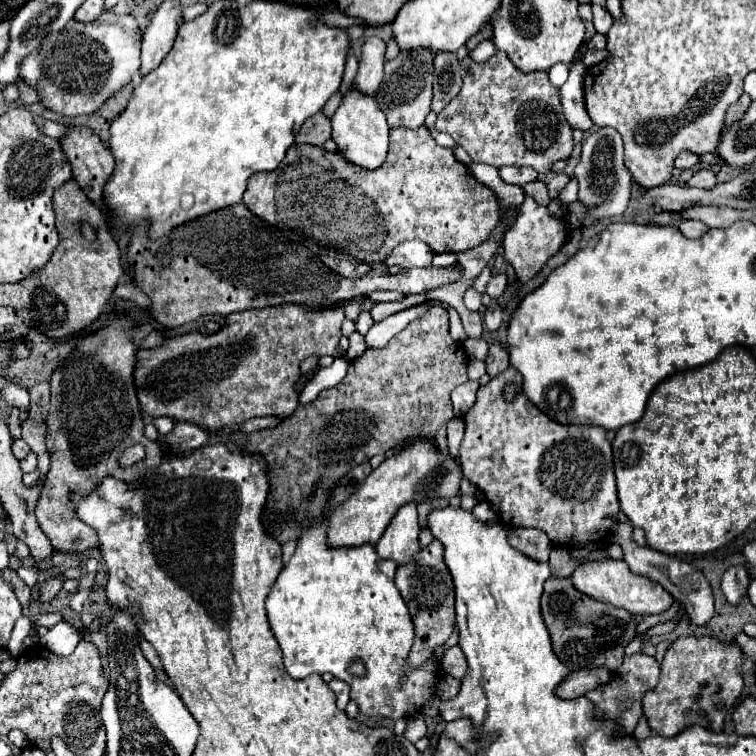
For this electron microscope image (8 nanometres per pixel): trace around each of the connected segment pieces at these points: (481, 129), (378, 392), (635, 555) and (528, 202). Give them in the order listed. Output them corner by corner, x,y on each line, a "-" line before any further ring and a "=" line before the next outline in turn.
497,50
485,62
473,62
469,56
465,56
461,60
461,76
463,76
461,92
441,110
435,128
439,132
447,132
459,146
463,146
473,162
483,162
495,168
531,166
537,172
545,174
557,160
569,158
573,150
571,126
563,116
559,88
555,88
549,82
547,72
523,74
511,64
505,52
=
433,306
415,322
407,324
403,332
393,336
387,346
367,348
359,358
351,360
347,376
337,386
321,390
313,402
299,406
277,428
251,432
243,448
247,452
259,452
271,470
271,494
263,512
267,532
281,544
287,540
297,540
301,534
301,522
323,514
323,504
327,502
329,490
345,472
371,460
375,454
395,448
403,440
429,438
445,450
445,426
455,416
449,396
455,386
467,382
465,372
467,354
449,338
447,310
=
619,524
615,528
615,532
611,534
611,542
621,544
623,558
629,564
631,572
635,572
637,576
647,576
649,580
655,580
667,592
671,592
677,602
681,602
685,606
685,612
687,612
691,624
705,626
713,618
713,596
711,596
711,588
709,588
705,576
695,566
691,566
689,562
685,562
685,560
681,560
677,556
667,556
667,554
661,554
661,552
651,550
647,546
643,546
643,548
637,546
631,540
631,524
=
525,196
525,202
521,204
521,212
517,216
517,222
513,224
511,230
505,232
505,238
503,238
503,250
505,252
503,252
503,256
515,268
519,280
527,282
545,266
545,262
553,254
557,254
563,248
563,244
567,242
567,236
569,236
567,220
551,216
547,206
541,206
531,196

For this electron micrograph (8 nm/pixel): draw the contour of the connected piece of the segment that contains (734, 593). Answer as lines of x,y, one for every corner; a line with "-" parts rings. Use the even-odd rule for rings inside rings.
731,566
725,570
723,580
721,580
721,588
725,598
731,604
739,604
747,592
747,584
751,584
751,576
747,574
747,570
743,566

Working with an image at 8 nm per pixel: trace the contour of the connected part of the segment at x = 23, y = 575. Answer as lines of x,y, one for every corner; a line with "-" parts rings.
17,568
15,572
17,572
17,576
19,576
29,588
33,588
33,586
37,584
37,578
39,578
39,576
37,576
37,570
35,570
35,568

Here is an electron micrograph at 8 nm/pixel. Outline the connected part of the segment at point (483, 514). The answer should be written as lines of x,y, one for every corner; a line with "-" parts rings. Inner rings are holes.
479,502
479,504
471,510
471,514
475,514
475,518
481,520
481,522
493,518
493,510
491,510
491,506
489,506
487,502

